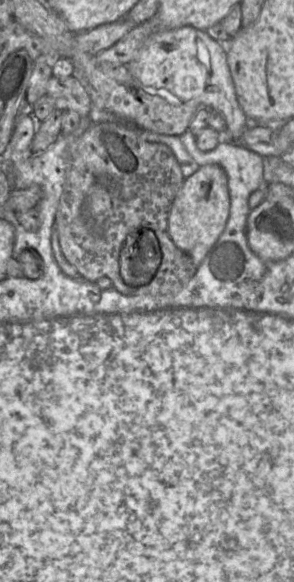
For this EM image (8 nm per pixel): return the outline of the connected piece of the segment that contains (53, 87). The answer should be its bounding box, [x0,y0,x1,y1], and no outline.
[46,76,91,117]

